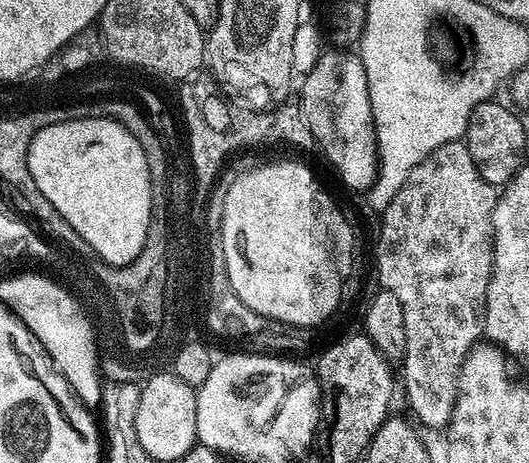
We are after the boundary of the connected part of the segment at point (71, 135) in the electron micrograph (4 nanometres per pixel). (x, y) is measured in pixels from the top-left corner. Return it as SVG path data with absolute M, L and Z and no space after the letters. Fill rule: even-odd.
M94 117L72 119L42 127L34 135L28 148L28 166L38 191L54 203L58 215L70 223L73 234L81 237L106 264L128 265L143 249L150 227L152 209L152 187L150 167L146 155L134 139L134 135L116 120Z

